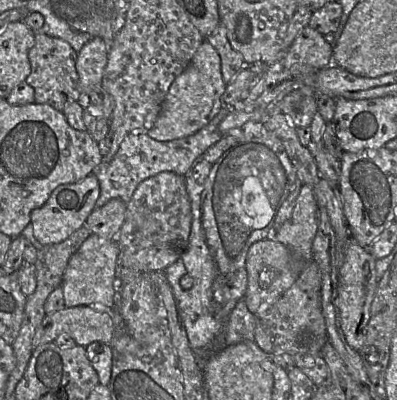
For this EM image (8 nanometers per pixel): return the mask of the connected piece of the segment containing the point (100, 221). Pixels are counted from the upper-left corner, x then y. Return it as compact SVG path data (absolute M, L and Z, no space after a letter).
M112 199L100 208L95 208L88 216L85 227L92 234L105 239L116 239L125 219L127 204L121 199Z

